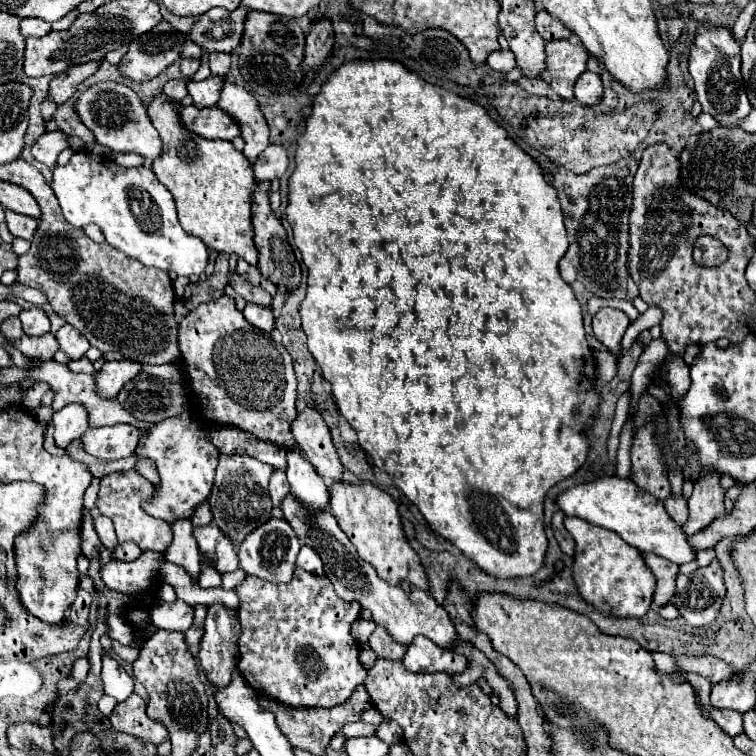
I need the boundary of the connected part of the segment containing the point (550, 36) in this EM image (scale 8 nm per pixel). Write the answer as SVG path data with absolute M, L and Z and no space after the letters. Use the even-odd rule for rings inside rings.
M540 10L536 14L536 30L544 40L568 40L572 38L572 30L564 26L564 22L552 18L546 10Z

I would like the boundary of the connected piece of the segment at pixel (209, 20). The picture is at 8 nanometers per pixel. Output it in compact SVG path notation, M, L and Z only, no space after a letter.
M238 6L236 10L212 8L198 16L188 36L206 52L232 52L240 44L246 14L246 6Z

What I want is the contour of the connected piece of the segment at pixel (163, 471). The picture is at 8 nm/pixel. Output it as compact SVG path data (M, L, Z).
M184 412L180 416L172 416L160 424L154 424L150 432L140 438L136 454L154 460L162 478L160 488L154 490L152 500L144 504L144 510L150 516L162 518L166 522L192 518L194 506L204 502L212 490L214 470L220 456L218 448L210 442L208 428L200 422L200 418L194 412Z

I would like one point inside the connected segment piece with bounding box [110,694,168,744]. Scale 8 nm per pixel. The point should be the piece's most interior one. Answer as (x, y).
(129, 716)

